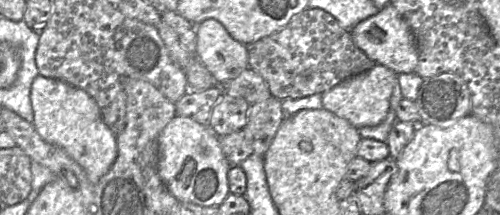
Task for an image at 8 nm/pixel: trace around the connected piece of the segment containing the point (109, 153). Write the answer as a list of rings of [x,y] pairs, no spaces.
[[[38,75],[32,82],[30,100],[34,113],[33,125],[46,142],[61,147],[86,172],[89,181],[97,182],[105,175],[117,156],[116,135],[103,122],[98,104],[86,91],[59,79]]]

